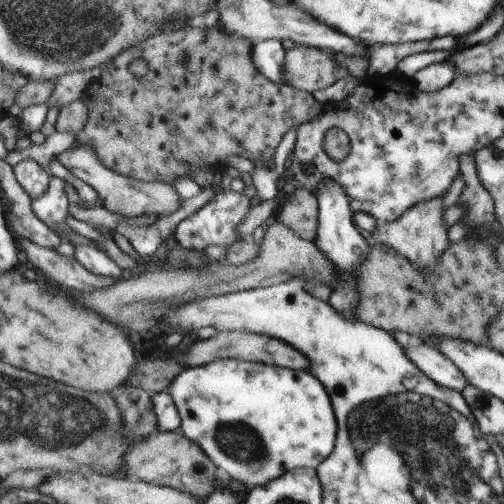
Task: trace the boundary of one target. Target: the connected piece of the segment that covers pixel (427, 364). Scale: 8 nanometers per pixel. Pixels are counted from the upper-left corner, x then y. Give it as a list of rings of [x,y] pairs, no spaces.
[[[412,341],[403,351],[425,376],[436,381],[438,385],[460,392],[468,384],[463,373],[431,344]]]

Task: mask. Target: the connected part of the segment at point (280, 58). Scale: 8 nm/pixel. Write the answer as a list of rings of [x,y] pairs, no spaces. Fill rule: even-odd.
[[[267,39],[252,46],[252,59],[255,66],[278,85],[284,80],[284,62],[287,51],[279,39]]]

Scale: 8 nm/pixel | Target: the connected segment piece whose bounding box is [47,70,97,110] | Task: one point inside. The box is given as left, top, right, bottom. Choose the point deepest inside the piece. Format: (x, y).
(70, 88)

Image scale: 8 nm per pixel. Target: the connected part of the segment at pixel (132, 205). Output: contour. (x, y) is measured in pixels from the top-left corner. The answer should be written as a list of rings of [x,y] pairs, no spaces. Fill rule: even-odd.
[[[76,144],[56,158],[73,176],[86,182],[97,192],[99,200],[105,208],[119,216],[137,218],[143,214],[153,214],[157,218],[164,217],[177,212],[184,204],[184,199],[179,196],[173,183],[163,181],[148,183],[125,175],[119,176],[117,171],[110,169],[102,160],[99,160],[91,145]]]

